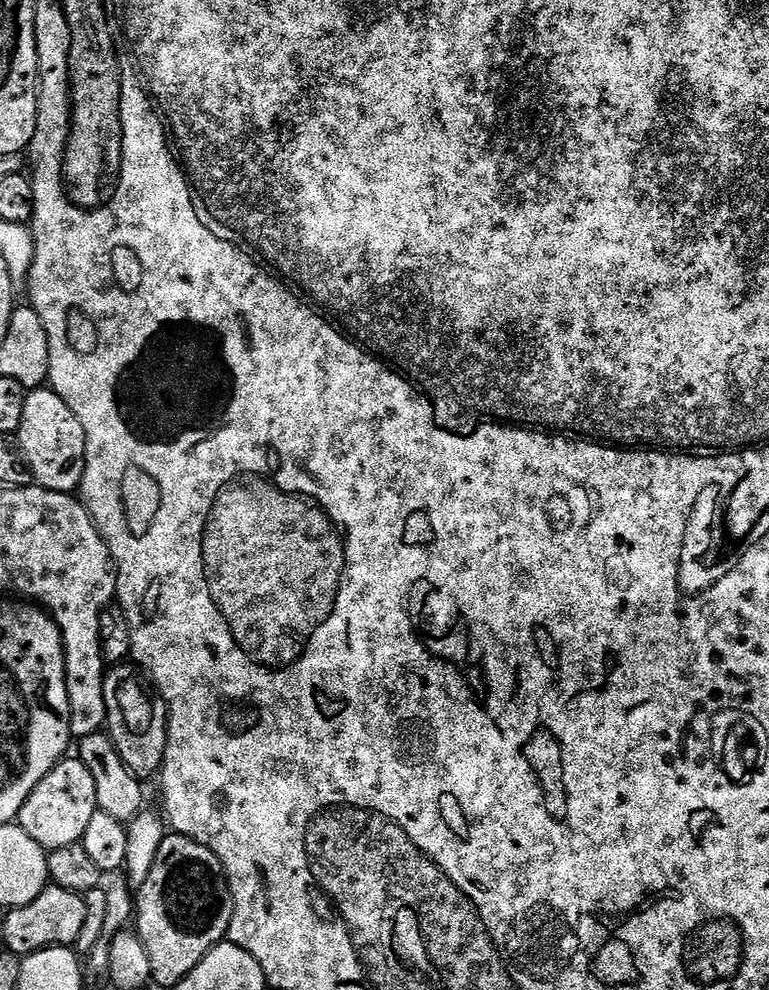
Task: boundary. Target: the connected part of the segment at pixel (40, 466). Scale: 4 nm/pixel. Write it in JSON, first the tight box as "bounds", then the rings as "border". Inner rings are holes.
{"bounds":[18,387,86,494],"border":[[[51,387],[33,388],[25,395],[18,447],[28,463],[33,481],[39,487],[69,494],[79,489],[84,473],[86,434],[82,430],[82,422],[74,418],[74,410],[70,410],[70,406],[66,406]]]}

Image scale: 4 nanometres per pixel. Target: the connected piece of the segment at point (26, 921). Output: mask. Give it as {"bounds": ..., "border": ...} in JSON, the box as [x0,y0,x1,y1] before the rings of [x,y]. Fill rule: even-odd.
{"bounds":[4,886,86,958],"border":[[[49,886],[30,902],[30,906],[7,909],[4,920],[4,944],[7,951],[21,958],[43,948],[66,948],[75,945],[86,923],[86,902],[79,892]]]}

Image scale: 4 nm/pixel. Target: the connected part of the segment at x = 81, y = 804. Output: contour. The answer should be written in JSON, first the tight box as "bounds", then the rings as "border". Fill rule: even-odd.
{"bounds":[18,758,97,850],"border":[[[65,758],[34,786],[30,798],[22,806],[18,823],[38,846],[45,850],[81,843],[90,817],[97,811],[94,778],[78,758]]]}

